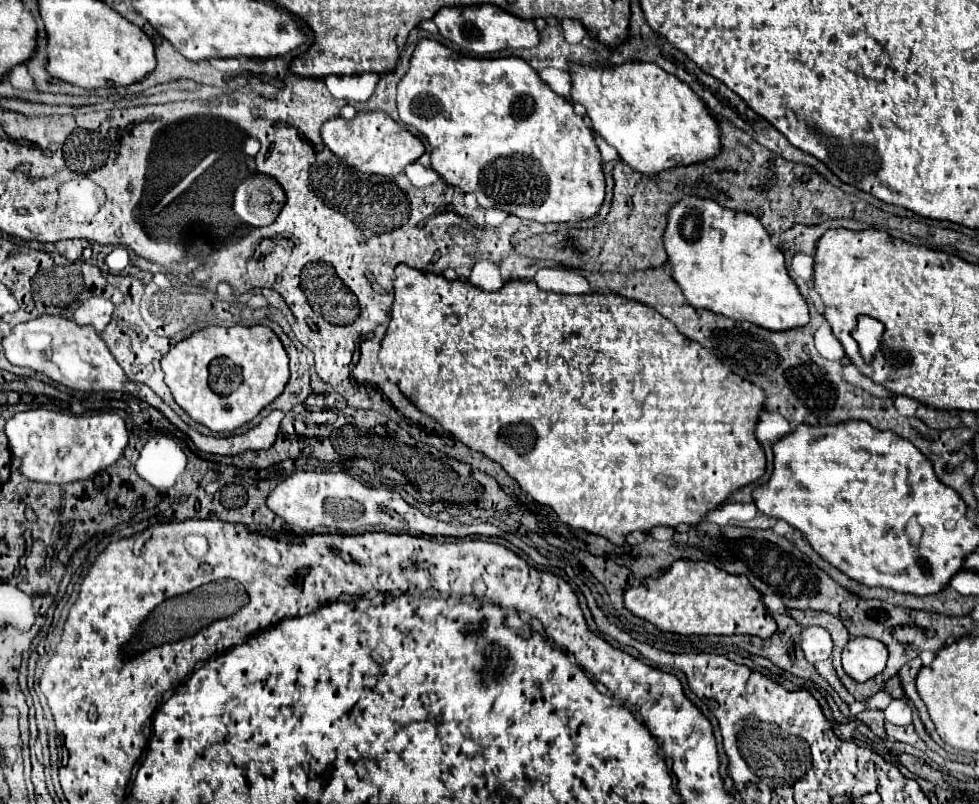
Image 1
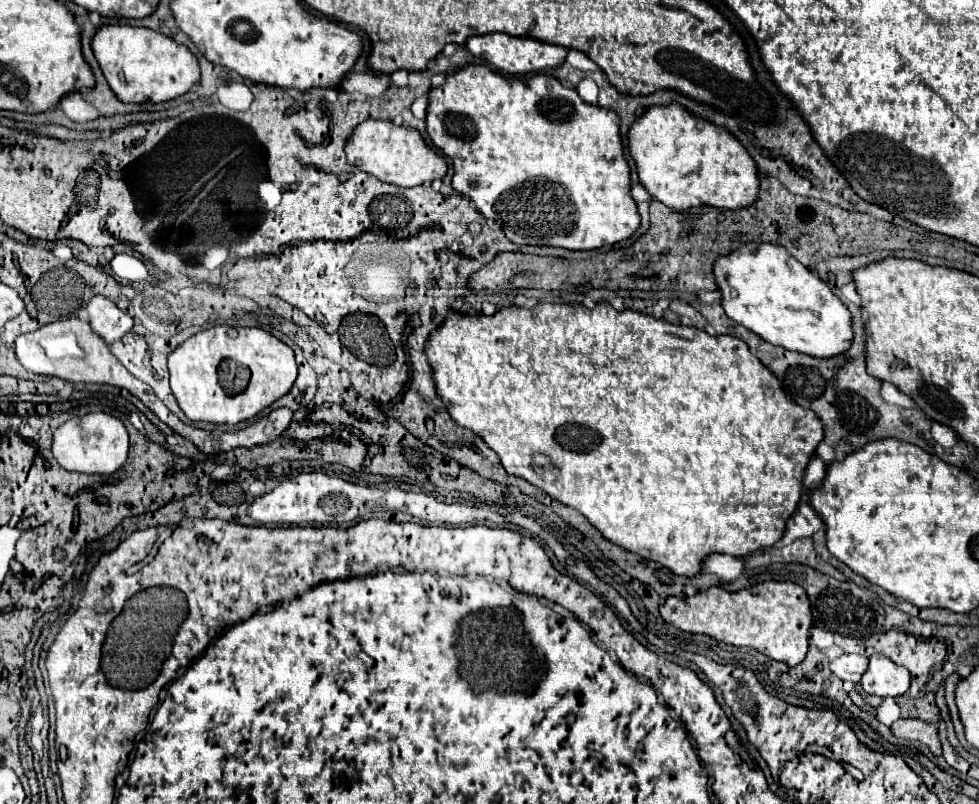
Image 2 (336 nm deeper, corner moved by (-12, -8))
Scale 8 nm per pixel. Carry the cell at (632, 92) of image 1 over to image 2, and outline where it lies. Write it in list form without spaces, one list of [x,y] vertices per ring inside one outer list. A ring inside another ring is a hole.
[[[680,104],[646,110],[632,124],[628,140],[642,186],[672,210],[684,212],[696,206],[736,210],[758,198],[758,168],[746,148],[728,130],[692,116]]]

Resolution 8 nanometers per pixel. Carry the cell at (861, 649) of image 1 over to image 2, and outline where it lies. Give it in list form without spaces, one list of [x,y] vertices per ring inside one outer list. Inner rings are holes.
[[[874,654],[870,656],[868,672],[862,676],[862,688],[866,694],[896,698],[910,688],[910,672],[886,656]]]

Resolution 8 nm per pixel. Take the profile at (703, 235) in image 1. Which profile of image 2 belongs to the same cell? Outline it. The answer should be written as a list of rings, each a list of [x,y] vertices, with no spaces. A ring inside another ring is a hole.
[[[746,244],[742,246],[742,250],[728,254],[728,258],[718,258],[718,262],[714,264],[714,276],[722,294],[724,312],[734,322],[756,332],[762,340],[814,358],[832,358],[836,354],[844,354],[850,348],[854,338],[850,310],[834,296],[830,286],[822,282],[814,270],[802,266],[782,246]]]

